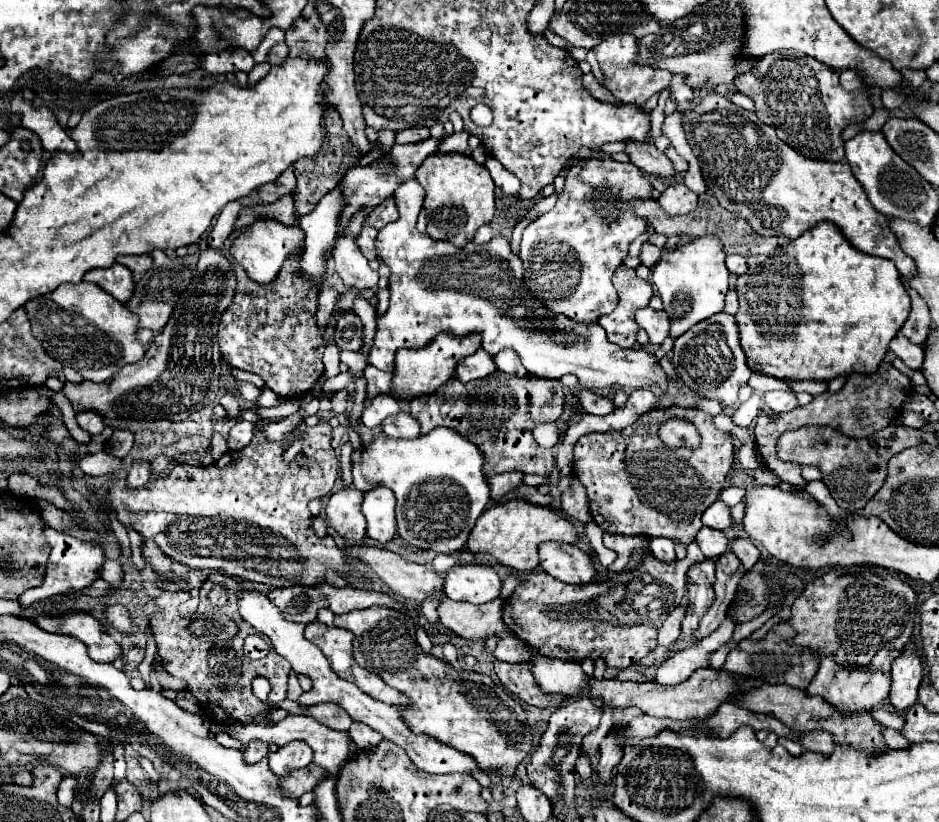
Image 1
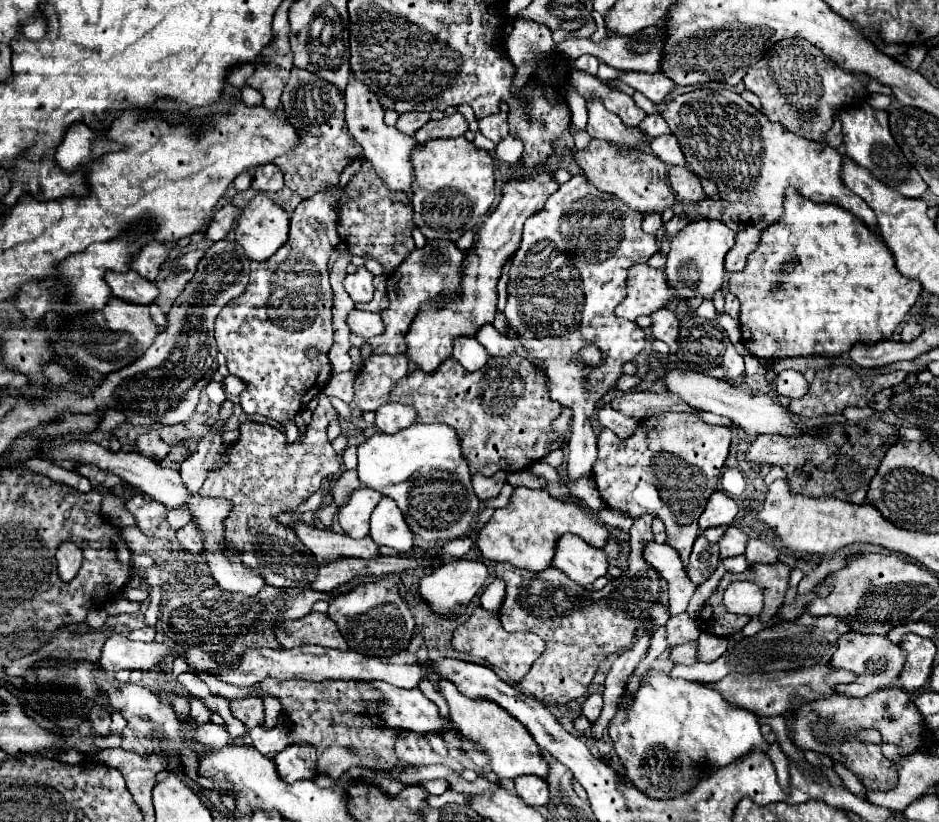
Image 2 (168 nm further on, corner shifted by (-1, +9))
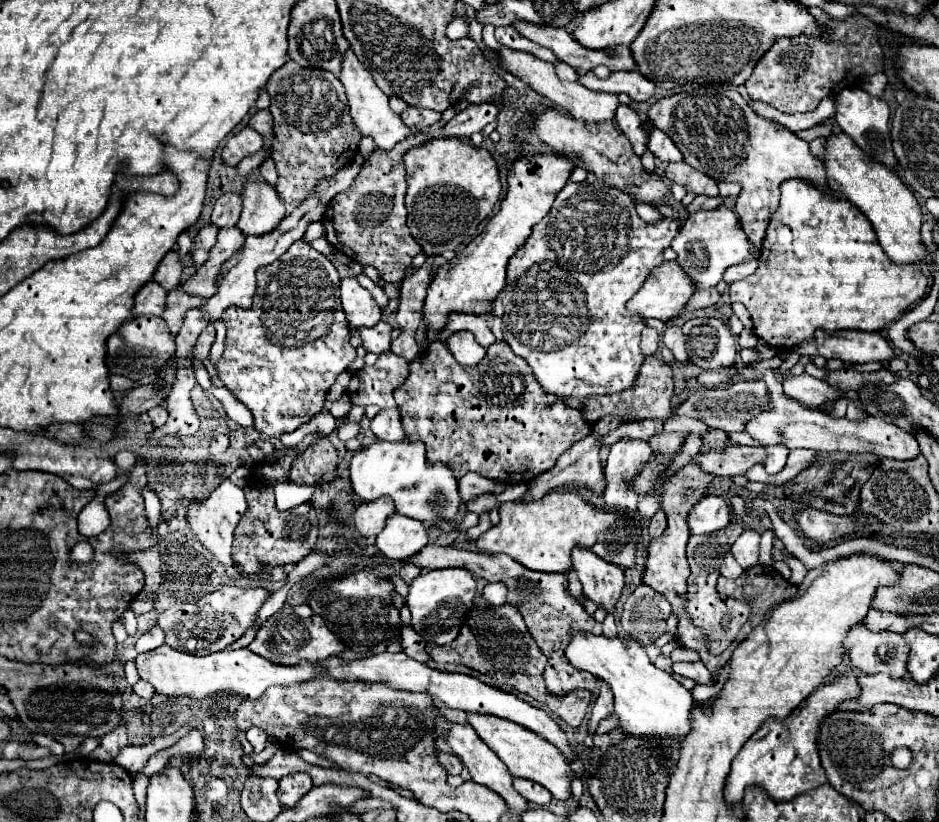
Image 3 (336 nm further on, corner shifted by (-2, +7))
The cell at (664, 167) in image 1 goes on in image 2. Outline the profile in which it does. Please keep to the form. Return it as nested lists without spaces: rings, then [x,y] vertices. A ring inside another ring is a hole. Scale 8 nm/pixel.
[[[598,97],[586,99],[586,109],[588,109],[586,131],[590,137],[606,139],[610,143],[626,147],[648,145],[644,133],[640,129],[626,129],[626,125],[622,125],[622,119],[602,105],[602,99]]]

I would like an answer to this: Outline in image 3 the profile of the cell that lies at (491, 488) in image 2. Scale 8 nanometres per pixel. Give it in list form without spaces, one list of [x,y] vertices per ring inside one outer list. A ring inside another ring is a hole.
[[[467,473],[459,479],[459,493],[461,493],[461,499],[463,501],[471,501],[479,495],[485,495],[485,493],[503,493],[505,491],[505,485],[499,483],[499,481],[491,481],[491,479],[485,479],[481,475],[475,475],[475,473]]]

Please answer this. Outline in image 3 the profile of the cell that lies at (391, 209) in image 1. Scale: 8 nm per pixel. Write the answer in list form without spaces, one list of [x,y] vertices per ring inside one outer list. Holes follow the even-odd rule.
[[[413,131],[411,137],[397,143],[391,151],[375,149],[371,159],[361,167],[355,183],[339,193],[327,205],[323,215],[325,237],[337,251],[345,253],[349,259],[357,261],[359,265],[371,265],[379,271],[379,277],[387,283],[397,283],[405,277],[407,267],[411,265],[413,257],[421,253],[419,243],[409,233],[407,227],[407,211],[405,211],[405,167],[403,155],[409,147],[425,143],[429,133]]]

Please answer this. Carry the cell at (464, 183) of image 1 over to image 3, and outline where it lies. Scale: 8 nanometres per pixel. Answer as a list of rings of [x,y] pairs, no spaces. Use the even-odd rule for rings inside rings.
[[[439,137],[405,153],[407,167],[407,225],[425,255],[459,251],[475,235],[481,221],[493,211],[499,195],[497,163],[487,149],[475,147],[469,139]]]

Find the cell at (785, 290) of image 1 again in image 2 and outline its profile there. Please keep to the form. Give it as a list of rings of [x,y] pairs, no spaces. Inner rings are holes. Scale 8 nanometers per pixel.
[[[794,187],[786,189],[784,213],[776,223],[768,225],[762,231],[760,245],[748,257],[746,269],[742,273],[730,273],[728,275],[728,289],[740,301],[742,343],[754,357],[762,357],[762,359],[782,359],[782,357],[798,357],[798,355],[842,355],[842,353],[848,353],[854,343],[872,345],[872,343],[876,343],[880,339],[888,339],[894,333],[894,329],[900,325],[900,321],[904,321],[904,317],[910,313],[910,309],[914,307],[914,303],[920,299],[920,293],[922,293],[922,285],[918,281],[908,279],[908,277],[898,273],[898,269],[894,265],[894,257],[890,255],[888,247],[884,245],[884,241],[878,235],[874,235],[874,231],[862,219],[854,217],[850,211],[842,209],[840,205],[814,203],[814,201],[802,197]]]

